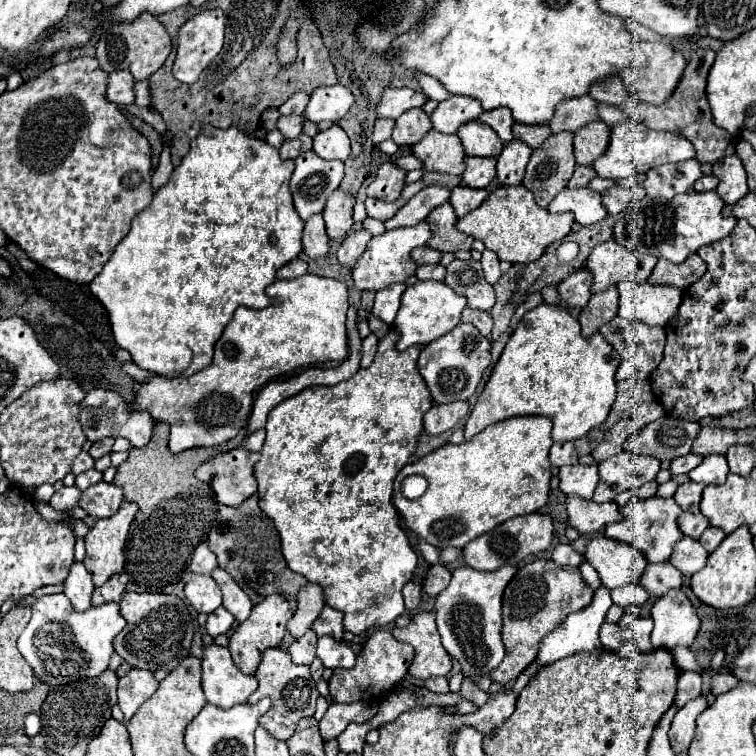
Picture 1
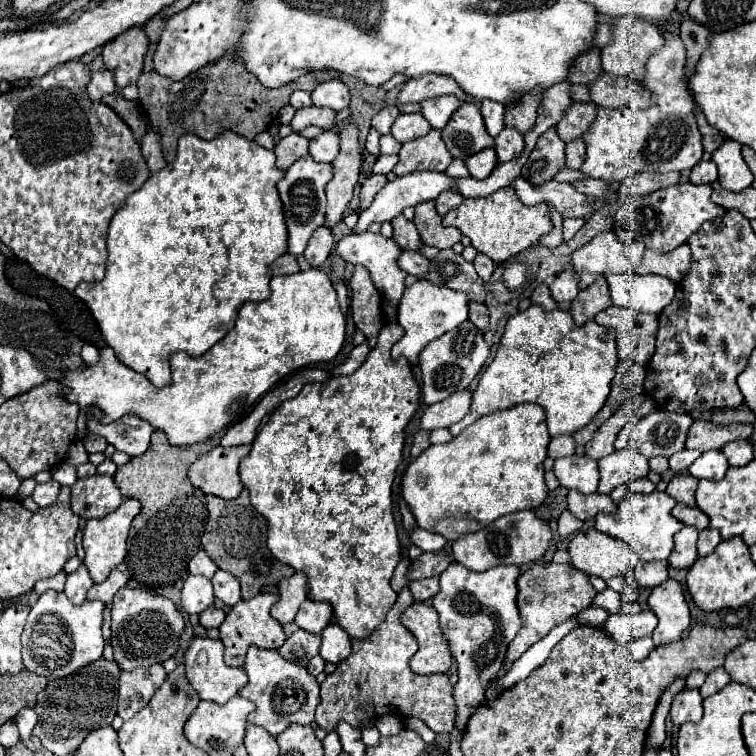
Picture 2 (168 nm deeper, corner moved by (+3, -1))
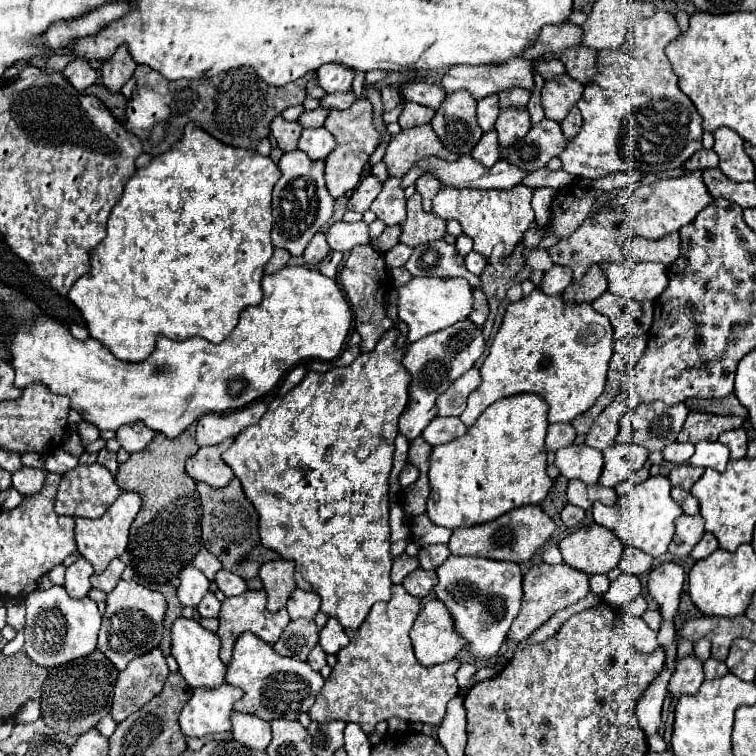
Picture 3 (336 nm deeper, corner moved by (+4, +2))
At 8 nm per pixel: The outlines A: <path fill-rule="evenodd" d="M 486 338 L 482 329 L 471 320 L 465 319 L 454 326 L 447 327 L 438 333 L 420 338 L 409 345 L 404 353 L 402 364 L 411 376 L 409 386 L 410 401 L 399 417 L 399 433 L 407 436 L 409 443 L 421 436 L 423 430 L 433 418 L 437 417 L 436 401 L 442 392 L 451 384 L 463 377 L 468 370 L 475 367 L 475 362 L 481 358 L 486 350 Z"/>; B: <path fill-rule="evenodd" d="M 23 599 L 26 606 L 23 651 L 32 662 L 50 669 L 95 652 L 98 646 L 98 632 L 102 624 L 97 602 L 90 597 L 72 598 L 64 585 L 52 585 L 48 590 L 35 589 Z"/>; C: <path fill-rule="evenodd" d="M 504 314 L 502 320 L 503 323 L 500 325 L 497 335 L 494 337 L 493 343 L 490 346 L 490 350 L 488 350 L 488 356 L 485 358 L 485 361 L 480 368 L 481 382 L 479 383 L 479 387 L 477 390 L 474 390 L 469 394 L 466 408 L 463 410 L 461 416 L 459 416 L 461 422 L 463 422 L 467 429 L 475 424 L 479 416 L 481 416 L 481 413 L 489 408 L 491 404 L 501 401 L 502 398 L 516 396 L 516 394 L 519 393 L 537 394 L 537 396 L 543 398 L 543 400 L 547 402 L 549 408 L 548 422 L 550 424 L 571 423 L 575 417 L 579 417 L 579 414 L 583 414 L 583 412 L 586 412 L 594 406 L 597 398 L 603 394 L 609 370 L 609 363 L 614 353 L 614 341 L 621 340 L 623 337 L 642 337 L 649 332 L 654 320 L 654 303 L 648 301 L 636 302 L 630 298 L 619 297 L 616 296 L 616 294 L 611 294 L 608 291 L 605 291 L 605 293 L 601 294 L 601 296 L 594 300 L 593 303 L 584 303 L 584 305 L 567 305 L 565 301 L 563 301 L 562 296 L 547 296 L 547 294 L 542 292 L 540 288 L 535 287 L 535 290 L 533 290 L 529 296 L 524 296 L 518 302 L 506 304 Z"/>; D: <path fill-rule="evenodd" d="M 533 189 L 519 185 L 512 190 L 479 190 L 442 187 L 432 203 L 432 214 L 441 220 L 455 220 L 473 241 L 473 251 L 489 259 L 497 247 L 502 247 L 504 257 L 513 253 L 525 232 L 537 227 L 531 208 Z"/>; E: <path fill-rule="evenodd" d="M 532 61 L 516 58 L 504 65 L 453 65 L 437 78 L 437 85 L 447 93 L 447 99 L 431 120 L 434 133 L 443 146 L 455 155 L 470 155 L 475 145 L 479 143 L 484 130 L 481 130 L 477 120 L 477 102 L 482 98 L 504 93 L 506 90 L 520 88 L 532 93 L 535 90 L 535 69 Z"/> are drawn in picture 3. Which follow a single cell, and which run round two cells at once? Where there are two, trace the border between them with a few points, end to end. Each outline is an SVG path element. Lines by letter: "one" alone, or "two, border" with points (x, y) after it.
A: one
B: one
C: two, border (592, 303), (592, 306), (610, 322), (614, 340)
D: one
E: two, border (447, 95), (454, 91), (465, 89), (477, 101)

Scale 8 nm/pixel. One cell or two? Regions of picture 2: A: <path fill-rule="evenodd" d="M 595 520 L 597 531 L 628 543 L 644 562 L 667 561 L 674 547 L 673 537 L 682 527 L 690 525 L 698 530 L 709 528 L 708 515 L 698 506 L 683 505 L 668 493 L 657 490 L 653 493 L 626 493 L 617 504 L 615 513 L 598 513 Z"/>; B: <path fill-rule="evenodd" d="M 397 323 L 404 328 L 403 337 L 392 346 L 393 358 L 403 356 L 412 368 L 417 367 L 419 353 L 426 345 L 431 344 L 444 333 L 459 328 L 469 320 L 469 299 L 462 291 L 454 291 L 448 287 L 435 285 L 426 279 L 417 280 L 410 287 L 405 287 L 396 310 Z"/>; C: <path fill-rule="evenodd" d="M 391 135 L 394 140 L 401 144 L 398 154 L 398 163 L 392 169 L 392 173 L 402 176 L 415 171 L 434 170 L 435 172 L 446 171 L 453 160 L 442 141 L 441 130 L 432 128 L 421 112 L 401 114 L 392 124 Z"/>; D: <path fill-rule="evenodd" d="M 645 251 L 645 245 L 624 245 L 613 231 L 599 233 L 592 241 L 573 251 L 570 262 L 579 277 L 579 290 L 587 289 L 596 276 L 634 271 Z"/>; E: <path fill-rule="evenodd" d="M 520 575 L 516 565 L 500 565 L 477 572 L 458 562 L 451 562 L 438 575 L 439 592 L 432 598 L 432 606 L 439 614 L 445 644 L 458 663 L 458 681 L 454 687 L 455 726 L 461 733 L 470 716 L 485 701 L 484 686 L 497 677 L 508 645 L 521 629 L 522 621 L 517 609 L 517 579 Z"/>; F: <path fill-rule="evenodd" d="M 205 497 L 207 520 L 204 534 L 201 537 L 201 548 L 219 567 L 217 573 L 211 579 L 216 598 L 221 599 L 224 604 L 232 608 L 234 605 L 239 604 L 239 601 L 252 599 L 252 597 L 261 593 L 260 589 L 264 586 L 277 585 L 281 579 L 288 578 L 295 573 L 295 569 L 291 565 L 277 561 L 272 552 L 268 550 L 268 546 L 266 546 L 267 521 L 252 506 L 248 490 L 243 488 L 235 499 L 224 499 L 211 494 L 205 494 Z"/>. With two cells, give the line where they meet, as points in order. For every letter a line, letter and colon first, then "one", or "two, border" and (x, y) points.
A: two, border (677, 502), (670, 512), (684, 525)
B: one
C: two, border (432, 129), (422, 136), (406, 140), (401, 144)
D: one
E: one
F: two, border (219, 569), (227, 570), (239, 583), (242, 599)

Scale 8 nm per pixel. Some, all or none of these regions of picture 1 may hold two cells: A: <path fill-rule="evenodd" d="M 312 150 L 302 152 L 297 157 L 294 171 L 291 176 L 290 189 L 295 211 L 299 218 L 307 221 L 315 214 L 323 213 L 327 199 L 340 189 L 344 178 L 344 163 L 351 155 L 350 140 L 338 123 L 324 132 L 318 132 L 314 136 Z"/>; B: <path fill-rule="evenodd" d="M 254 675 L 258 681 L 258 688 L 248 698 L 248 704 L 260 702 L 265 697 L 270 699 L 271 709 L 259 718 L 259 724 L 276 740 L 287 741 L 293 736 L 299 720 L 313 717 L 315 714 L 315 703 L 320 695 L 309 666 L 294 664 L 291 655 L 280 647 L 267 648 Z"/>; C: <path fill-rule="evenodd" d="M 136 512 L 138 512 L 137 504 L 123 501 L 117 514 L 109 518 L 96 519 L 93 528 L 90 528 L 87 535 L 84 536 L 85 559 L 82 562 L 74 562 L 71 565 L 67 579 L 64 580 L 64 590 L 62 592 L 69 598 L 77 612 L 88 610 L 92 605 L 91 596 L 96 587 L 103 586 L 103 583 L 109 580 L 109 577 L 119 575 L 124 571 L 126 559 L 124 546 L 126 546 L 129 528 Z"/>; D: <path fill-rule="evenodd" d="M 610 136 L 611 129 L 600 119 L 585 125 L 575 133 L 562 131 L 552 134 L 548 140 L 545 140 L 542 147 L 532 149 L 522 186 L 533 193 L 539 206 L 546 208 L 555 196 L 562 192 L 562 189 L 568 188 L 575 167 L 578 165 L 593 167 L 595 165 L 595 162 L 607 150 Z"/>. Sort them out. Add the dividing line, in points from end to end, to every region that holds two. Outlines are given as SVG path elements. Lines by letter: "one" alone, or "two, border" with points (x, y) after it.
A: two, border (312, 150), (324, 159), (335, 158), (343, 163)
B: one
C: two, border (83, 561), (82, 564), (87, 570), (92, 583), (96, 586)
D: two, border (574, 133), (572, 146), (577, 165)

